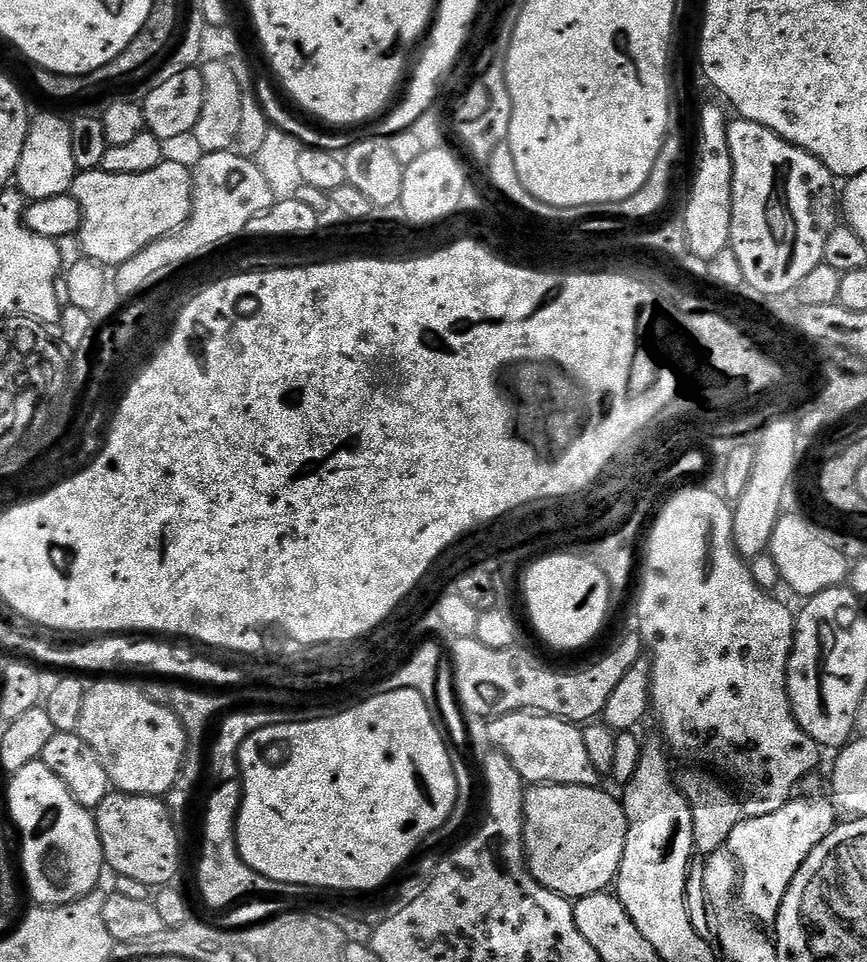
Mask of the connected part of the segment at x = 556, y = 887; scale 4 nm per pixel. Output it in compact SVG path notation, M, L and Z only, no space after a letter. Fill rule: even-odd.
M537 784L524 793L524 850L532 876L544 888L575 902L583 896L613 887L626 850L628 819L624 805L603 787L587 788L569 784Z

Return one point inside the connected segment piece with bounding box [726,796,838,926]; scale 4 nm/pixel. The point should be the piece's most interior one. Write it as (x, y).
(769, 849)

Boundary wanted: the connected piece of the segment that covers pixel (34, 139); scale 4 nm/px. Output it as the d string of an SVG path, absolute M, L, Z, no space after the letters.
M52 112L31 117L26 142L22 146L22 158L14 177L15 187L21 196L29 201L54 198L58 195L69 195L78 169L74 162L74 153L70 146L70 123Z

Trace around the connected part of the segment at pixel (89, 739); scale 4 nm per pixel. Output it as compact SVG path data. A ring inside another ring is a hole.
M112 678L97 679L100 681L88 688L82 702L82 718L78 729L80 736L86 746L90 746L94 754L98 754L102 766L106 766L108 783L115 791L125 792L128 796L167 797L170 786L174 786L190 752L188 733L167 703L159 704L158 701L151 700L142 689L135 688L132 684L108 679Z

